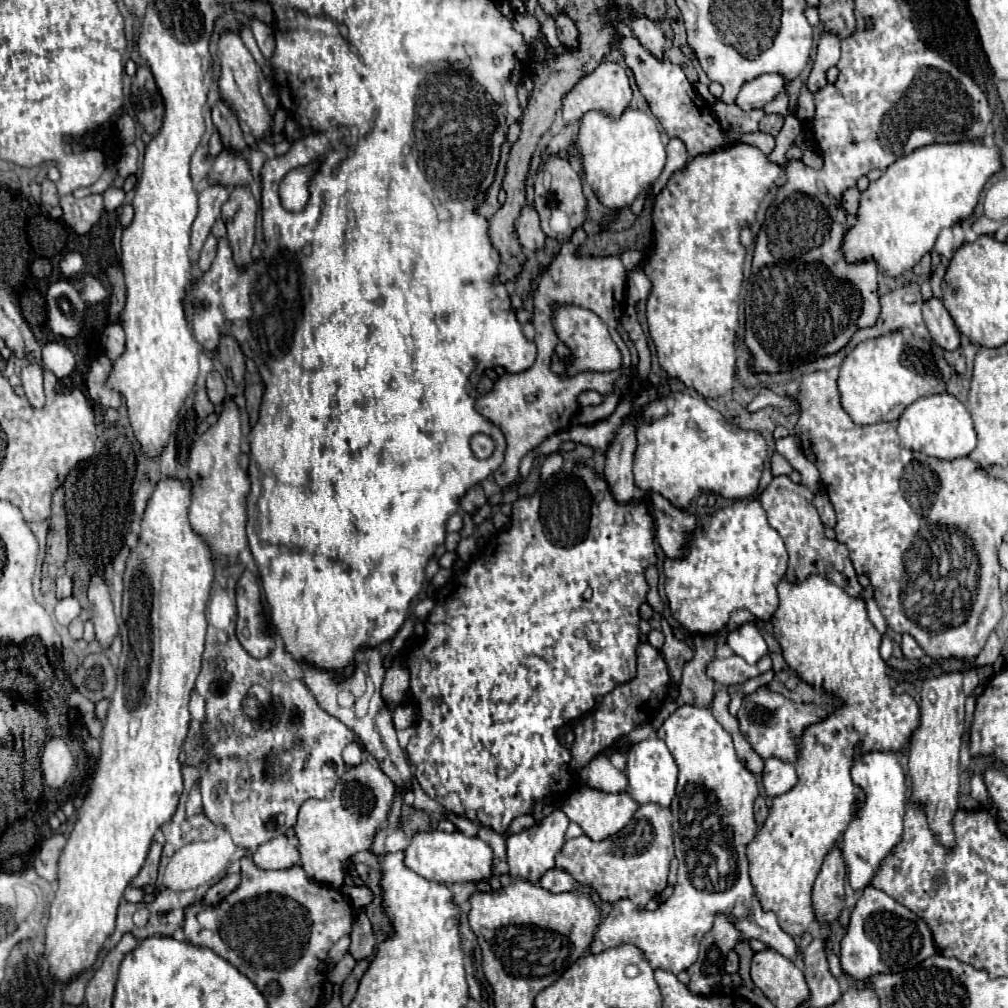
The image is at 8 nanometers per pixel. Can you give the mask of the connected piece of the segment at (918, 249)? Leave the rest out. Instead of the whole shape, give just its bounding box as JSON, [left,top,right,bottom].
[842,139,1000,277]

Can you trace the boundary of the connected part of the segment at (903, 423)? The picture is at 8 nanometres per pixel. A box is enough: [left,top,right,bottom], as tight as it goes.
[898,393,976,459]

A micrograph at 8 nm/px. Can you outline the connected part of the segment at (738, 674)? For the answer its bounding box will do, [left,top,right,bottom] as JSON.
[706,655,772,687]

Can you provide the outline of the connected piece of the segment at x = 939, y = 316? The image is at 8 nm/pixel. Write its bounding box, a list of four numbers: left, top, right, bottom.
[922,299,960,351]

